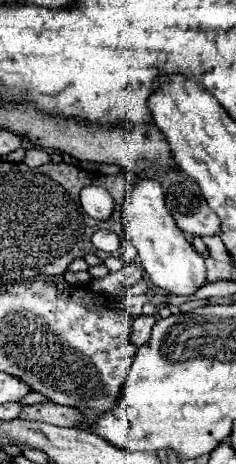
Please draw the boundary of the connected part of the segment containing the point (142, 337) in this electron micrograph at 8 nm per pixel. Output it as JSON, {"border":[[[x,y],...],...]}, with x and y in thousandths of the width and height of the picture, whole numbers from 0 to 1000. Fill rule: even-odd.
{"border":[[[602,681],[602,685],[576,685],[576,690],[568,690],[559,716],[551,716],[551,737],[559,737],[576,750],[636,733],[636,711],[644,711],[653,694],[661,694],[653,681]]]}

